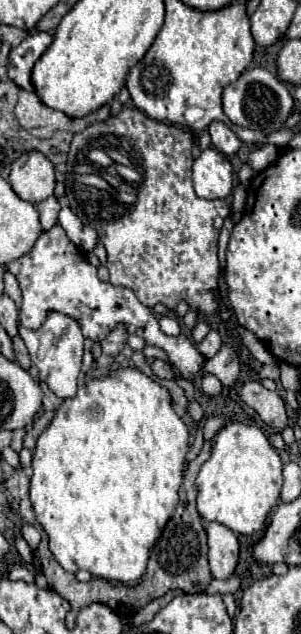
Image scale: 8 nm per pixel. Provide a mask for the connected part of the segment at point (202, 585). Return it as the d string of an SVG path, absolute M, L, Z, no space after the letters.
M205 440L203 442L203 448L201 452L197 454L195 460L189 462L187 470L185 470L185 478L183 478L183 486L179 490L179 504L177 504L177 510L173 514L173 518L169 520L169 524L165 526L161 538L157 540L155 548L151 550L151 558L149 558L149 566L147 566L147 574L143 576L143 580L137 584L137 586L113 586L109 584L107 580L101 580L101 578L91 578L89 582L79 582L75 578L75 574L63 570L59 566L59 562L53 558L49 546L47 546L47 540L43 538L41 544L39 544L39 562L43 566L43 574L49 582L49 586L59 594L63 596L73 610L79 610L83 606L89 606L93 602L101 602L101 604L107 604L111 610L115 610L115 614L119 616L131 616L133 612L141 610L147 602L163 596L165 592L169 592L171 588L181 588L183 592L189 592L189 594L199 594L203 592L209 582L211 582L211 574L209 574L209 562L207 562L207 532L205 532L205 524L201 520L201 516L197 514L197 508L195 508L195 496L197 496L197 490L195 490L195 478L199 474L199 468L203 466L203 462L211 456L211 442Z

